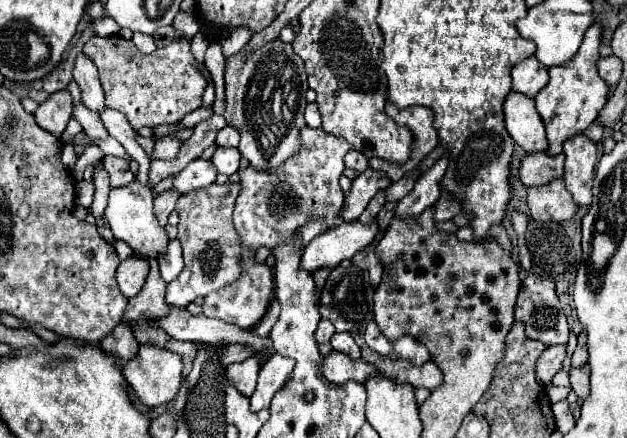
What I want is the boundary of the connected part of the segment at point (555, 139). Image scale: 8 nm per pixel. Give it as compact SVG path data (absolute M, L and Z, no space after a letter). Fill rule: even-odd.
M594 21L590 29L586 31L586 37L578 49L578 53L566 61L566 65L554 65L554 69L548 69L550 81L548 85L534 97L536 101L536 111L540 113L544 125L546 125L546 135L548 135L548 155L558 155L562 153L562 143L584 131L596 117L598 111L604 107L608 99L610 85L600 79L596 63L600 59L598 47L600 47L600 33L602 33L602 23Z

